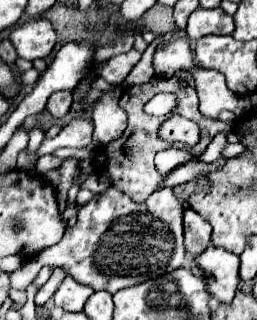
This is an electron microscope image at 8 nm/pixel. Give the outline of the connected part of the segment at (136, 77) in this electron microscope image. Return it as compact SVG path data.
M162 36L157 38L148 45L138 64L134 66L130 74L126 77L124 84L131 87L142 85L149 82L154 76L153 70L153 55L159 44L162 43Z

